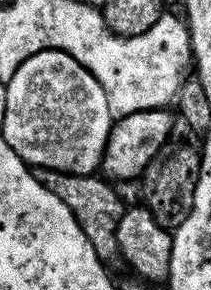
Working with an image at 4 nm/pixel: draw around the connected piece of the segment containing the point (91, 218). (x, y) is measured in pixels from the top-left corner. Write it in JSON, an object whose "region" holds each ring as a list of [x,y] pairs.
{"region":[[[39,169],[37,176],[46,189],[53,191],[53,195],[57,195],[57,199],[61,199],[61,203],[65,203],[69,211],[73,211],[77,223],[81,223],[89,243],[93,243],[99,258],[104,263],[119,261],[121,256],[118,245],[118,225],[125,212],[125,201],[123,197],[119,198],[119,193],[115,190],[118,188],[110,180],[99,175],[82,177],[57,170]]]}

